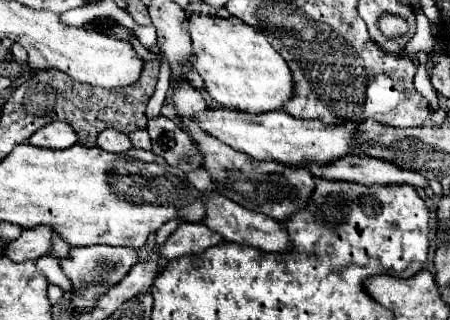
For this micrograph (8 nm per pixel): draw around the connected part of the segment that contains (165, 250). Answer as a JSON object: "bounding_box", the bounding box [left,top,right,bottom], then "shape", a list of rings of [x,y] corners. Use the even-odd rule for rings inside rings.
{"bounding_box":[159,222,225,260],"shape":[[[183,222],[179,228],[169,236],[169,240],[159,248],[159,256],[167,260],[175,260],[181,256],[201,254],[211,246],[223,244],[225,238],[209,230],[205,224],[189,224]]]}

